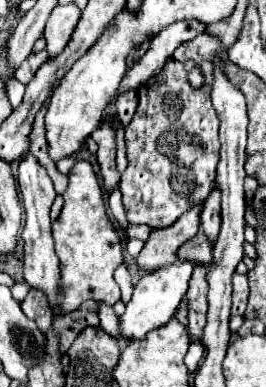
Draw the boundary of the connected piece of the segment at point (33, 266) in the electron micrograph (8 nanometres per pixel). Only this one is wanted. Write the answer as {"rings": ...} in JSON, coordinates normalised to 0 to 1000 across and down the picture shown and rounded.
{"rings":[[[105,393],[68,429],[68,475],[83,496],[83,527],[98,548],[98,574],[83,589],[83,625],[90,625],[90,724],[120,739],[158,749],[188,786],[226,765],[226,687],[218,661],[203,651],[203,620],[188,610],[188,532],[211,512],[203,475],[173,439],[135,419],[135,408]]]}

